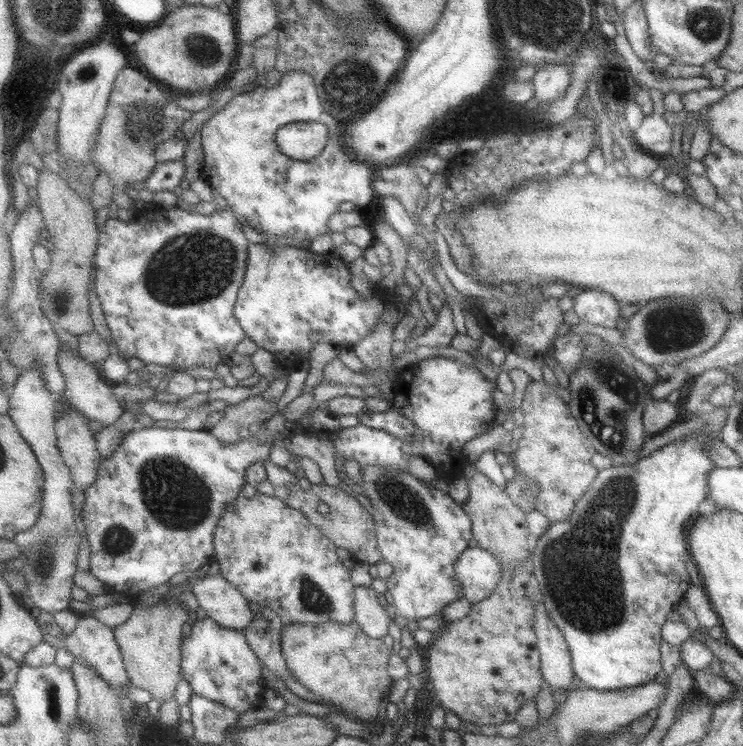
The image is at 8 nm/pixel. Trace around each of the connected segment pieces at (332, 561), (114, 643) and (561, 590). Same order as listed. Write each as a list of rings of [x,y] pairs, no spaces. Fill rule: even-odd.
[[[258,492],[252,498],[242,494],[228,507],[216,534],[215,560],[220,564],[220,574],[240,587],[249,599],[262,607],[273,608],[288,625],[319,625],[330,621],[351,623],[356,621],[357,616],[357,584],[353,578],[353,571],[348,570],[340,560],[338,547],[311,522],[303,510],[290,506],[290,503],[280,500],[276,495],[267,496]]]
[[[88,614],[79,622],[78,628],[67,637],[54,636],[54,634],[45,634],[45,641],[52,643],[56,648],[64,648],[78,658],[83,658],[85,662],[89,662],[90,666],[94,666],[104,679],[114,686],[121,688],[125,684],[131,684],[130,674],[126,658],[123,655],[123,647],[120,646],[119,639],[116,636],[115,629],[104,624],[99,618],[92,614]]]
[[[693,433],[685,437],[684,440],[674,441],[661,450],[652,452],[647,458],[643,457],[634,466],[612,465],[611,468],[600,470],[589,489],[579,498],[579,501],[575,502],[570,518],[564,522],[554,522],[550,526],[550,530],[546,530],[544,536],[540,536],[536,540],[535,546],[538,550],[535,549],[531,553],[531,562],[534,568],[533,576],[538,578],[538,582],[540,582],[540,601],[546,605],[555,625],[559,627],[559,630],[562,630],[567,639],[573,672],[580,678],[582,686],[601,691],[627,689],[654,680],[658,673],[663,670],[660,648],[660,644],[663,643],[661,630],[667,621],[666,615],[675,610],[678,604],[685,599],[686,591],[691,585],[686,566],[686,561],[691,559],[691,552],[686,537],[688,537],[688,527],[698,519],[698,516],[702,515],[702,511],[706,508],[707,476],[712,468],[716,468],[712,459],[708,457],[708,446],[717,440],[720,440],[718,433],[700,433],[700,435]]]

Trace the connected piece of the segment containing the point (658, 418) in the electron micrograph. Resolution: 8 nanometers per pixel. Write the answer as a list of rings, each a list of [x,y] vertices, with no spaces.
[[[649,399],[644,410],[643,424],[646,434],[662,434],[676,425],[679,408],[667,400]]]

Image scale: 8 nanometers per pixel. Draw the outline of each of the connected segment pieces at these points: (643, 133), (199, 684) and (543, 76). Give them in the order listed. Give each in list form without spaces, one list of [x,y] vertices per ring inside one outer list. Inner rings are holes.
[[[649,89],[653,100],[652,114],[645,116],[641,127],[634,132],[637,144],[646,150],[658,154],[668,154],[672,146],[672,127],[665,119],[663,92],[656,89]]]
[[[207,616],[195,621],[193,633],[183,642],[183,677],[186,677],[195,694],[225,704],[238,712],[264,706],[268,688],[264,678],[263,659],[253,649],[244,629],[222,626],[216,619]]]
[[[548,64],[539,67],[531,80],[534,98],[539,104],[548,104],[554,99],[562,98],[571,83],[571,67],[564,64]]]

